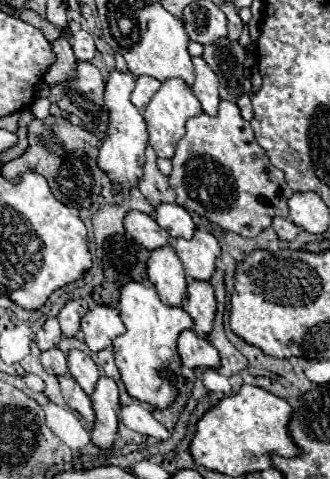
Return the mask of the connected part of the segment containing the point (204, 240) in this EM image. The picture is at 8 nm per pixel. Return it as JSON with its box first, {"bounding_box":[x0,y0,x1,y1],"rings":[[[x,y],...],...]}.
{"bounding_box":[174,230,220,280],"rings":[[[196,230],[190,240],[176,238],[174,250],[184,264],[186,278],[210,280],[216,268],[216,258],[220,256],[220,244],[210,232]]]}

